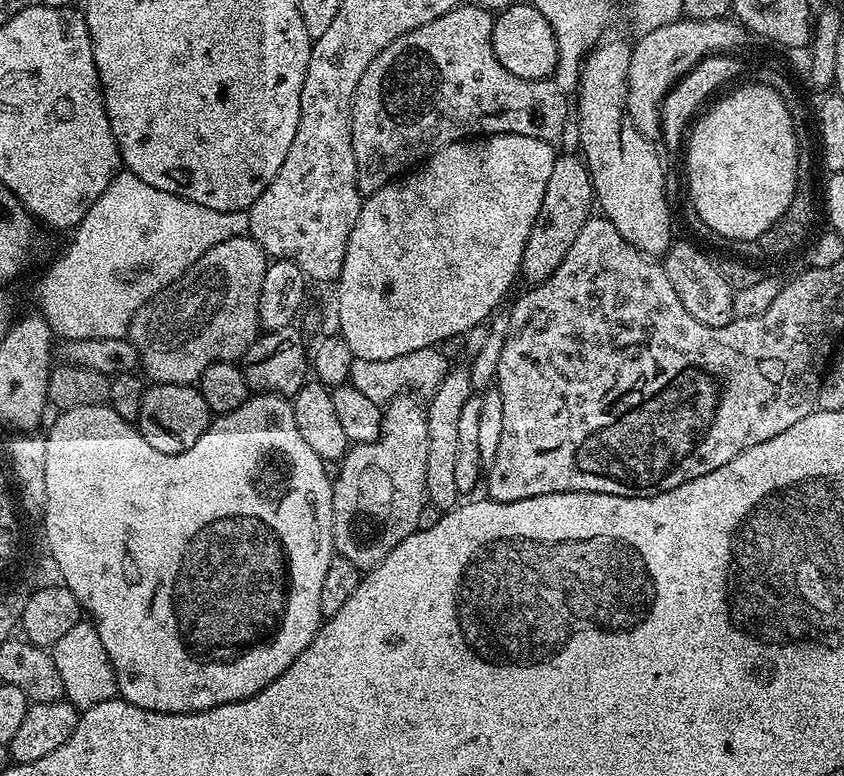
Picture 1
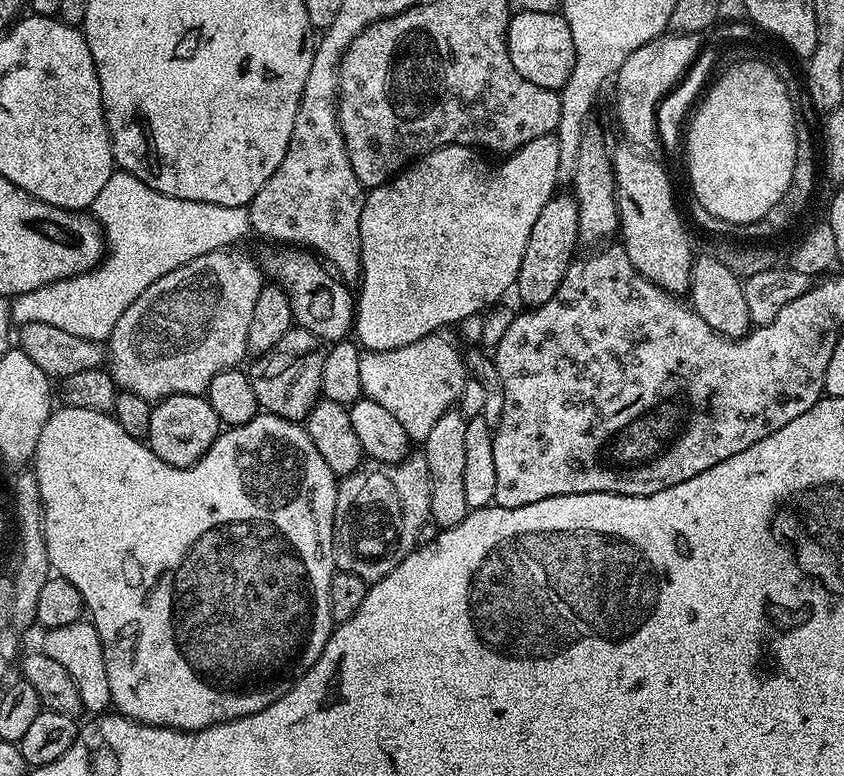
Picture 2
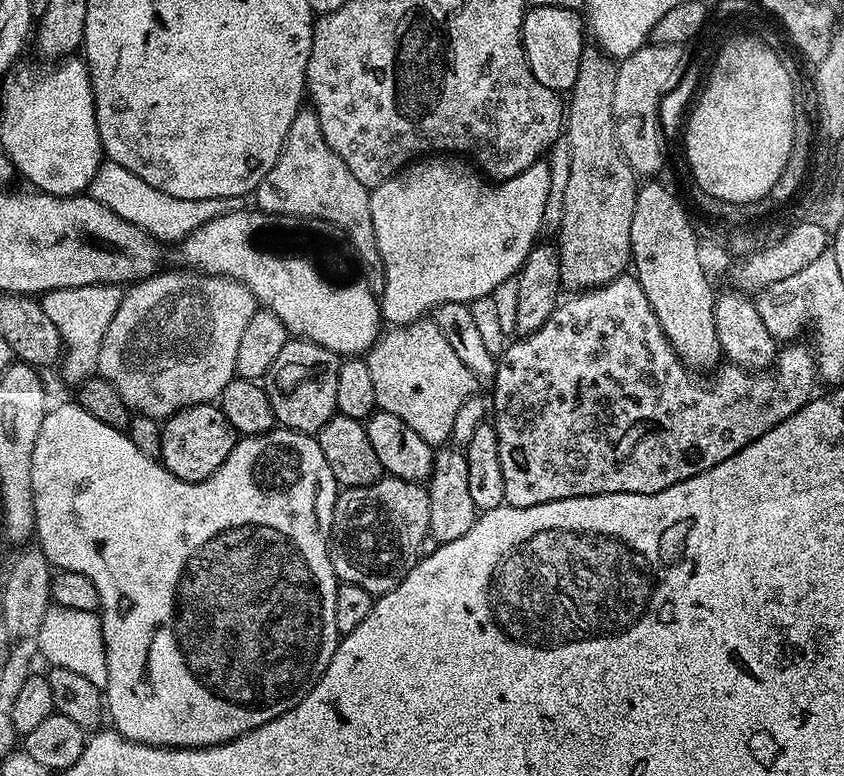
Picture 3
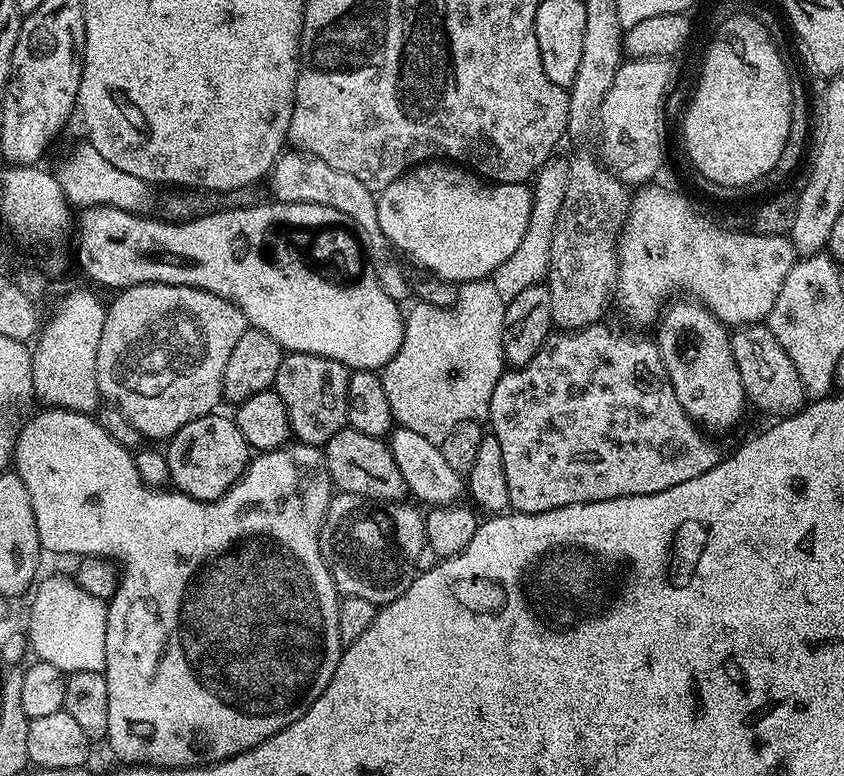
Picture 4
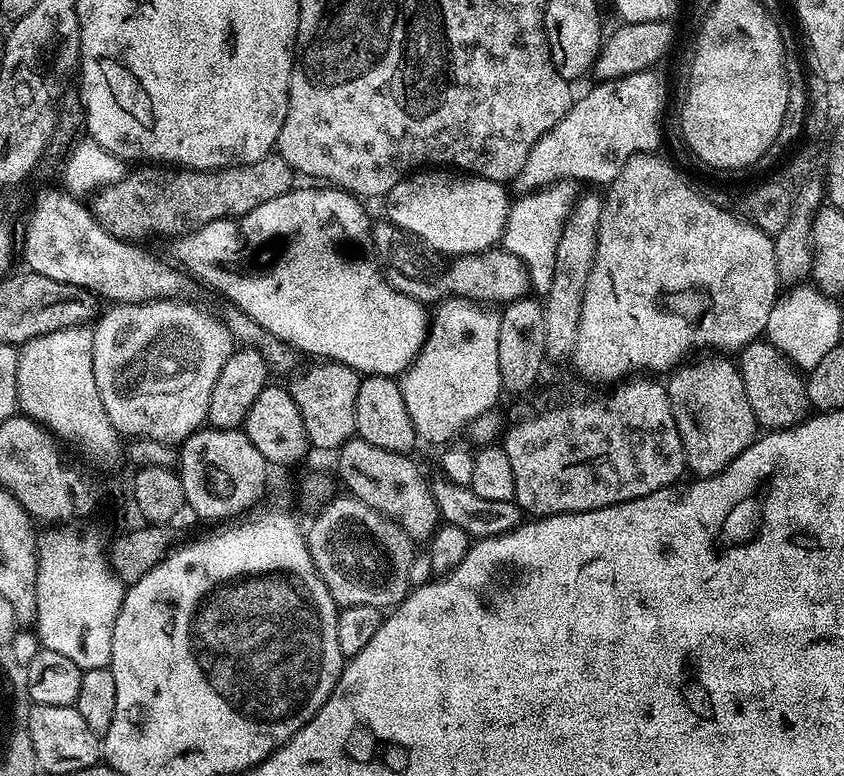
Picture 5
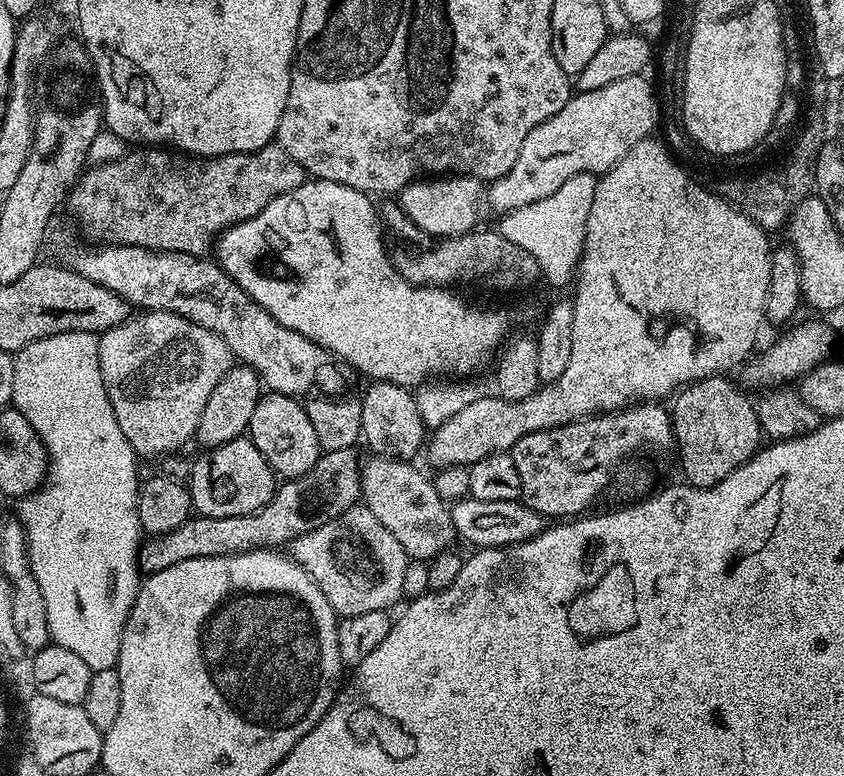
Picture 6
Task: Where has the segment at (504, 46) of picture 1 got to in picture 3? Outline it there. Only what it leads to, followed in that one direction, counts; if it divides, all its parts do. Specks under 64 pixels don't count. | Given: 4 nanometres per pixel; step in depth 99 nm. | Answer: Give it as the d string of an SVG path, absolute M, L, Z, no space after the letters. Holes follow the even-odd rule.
M560 6L529 7L524 14L522 46L534 78L558 94L571 93L586 47L584 36L586 40L586 20L579 11Z

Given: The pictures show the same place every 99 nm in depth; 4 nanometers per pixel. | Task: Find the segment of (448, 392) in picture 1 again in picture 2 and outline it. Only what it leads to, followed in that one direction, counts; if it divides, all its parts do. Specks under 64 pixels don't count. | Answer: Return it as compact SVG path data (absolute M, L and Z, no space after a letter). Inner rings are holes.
M459 410L447 412L442 414L442 418L438 418L438 422L434 422L434 427L430 430L430 434L426 434L426 438L422 441L422 455L426 458L428 477L432 480L432 485L430 486L430 518L437 523L440 530L458 526L468 517L470 511L466 506L466 493L462 482L466 467L467 425L468 420Z

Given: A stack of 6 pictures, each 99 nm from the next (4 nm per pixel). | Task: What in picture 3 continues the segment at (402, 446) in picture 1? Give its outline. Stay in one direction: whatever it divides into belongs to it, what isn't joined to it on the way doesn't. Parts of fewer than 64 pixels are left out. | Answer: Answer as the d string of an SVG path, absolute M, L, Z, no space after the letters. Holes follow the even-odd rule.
M385 475L374 484L345 488L337 495L332 519L332 532L328 536L328 553L337 581L371 592L379 598L384 593L394 590L406 574L420 559L418 545L428 534L430 522L430 498L423 483L414 480L399 480L396 476Z

